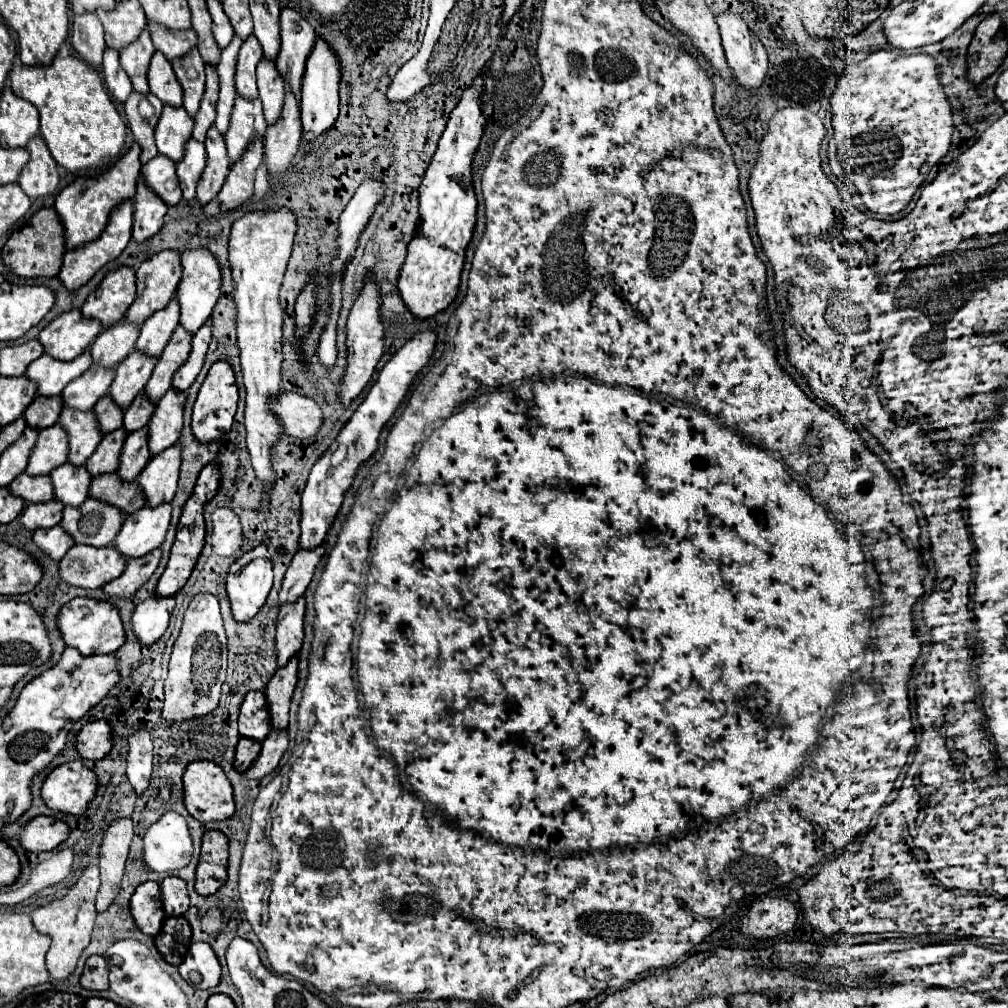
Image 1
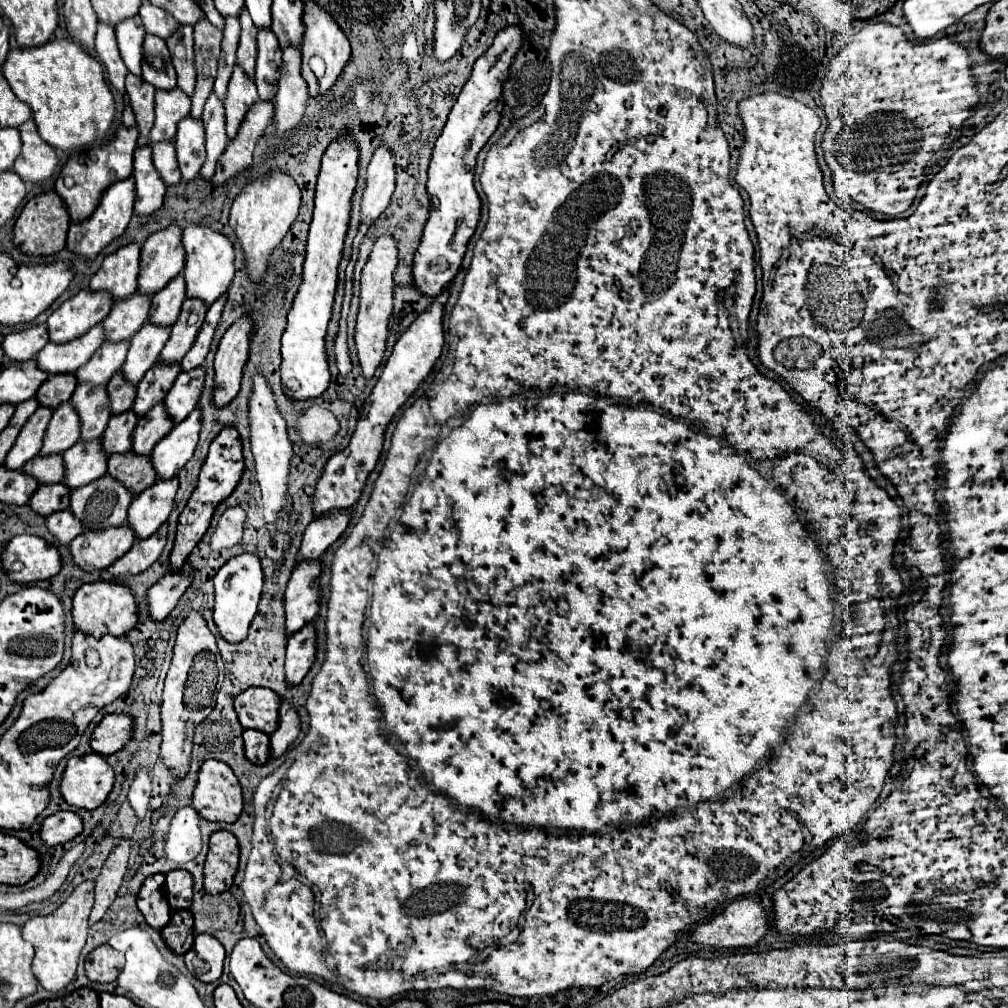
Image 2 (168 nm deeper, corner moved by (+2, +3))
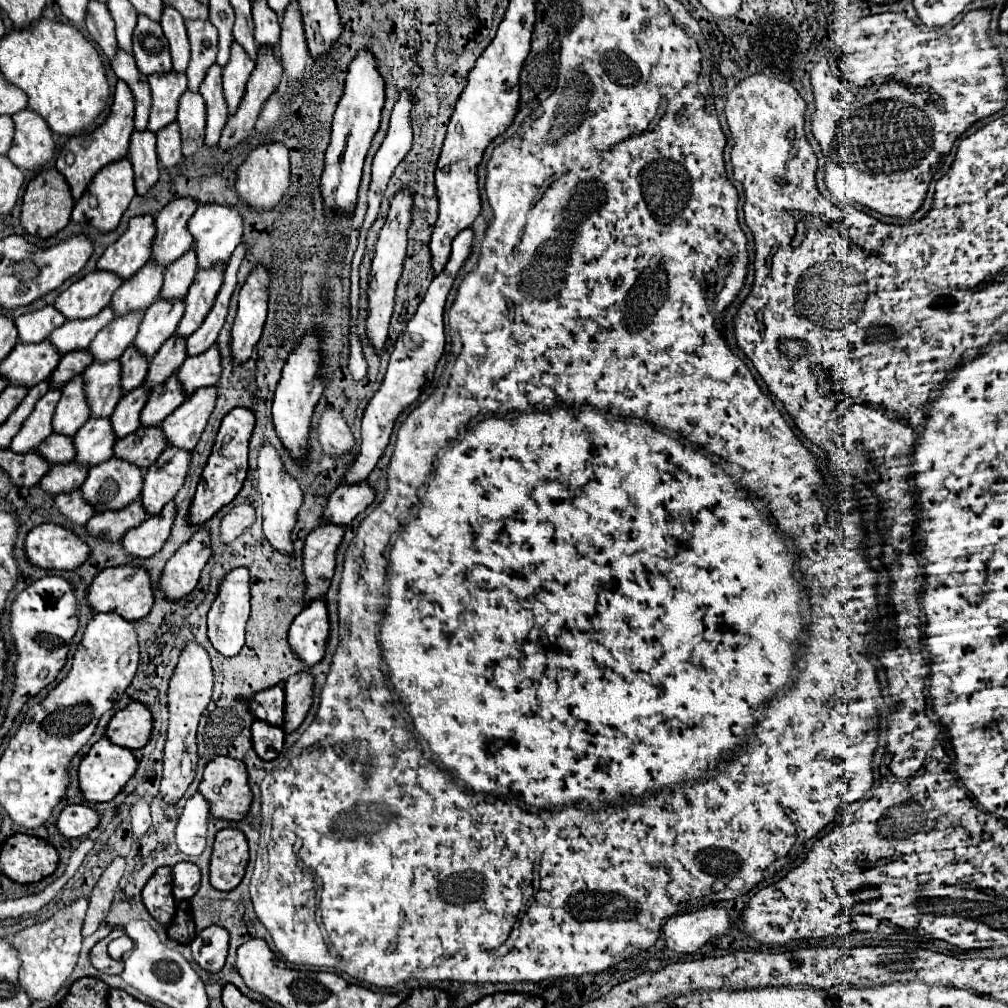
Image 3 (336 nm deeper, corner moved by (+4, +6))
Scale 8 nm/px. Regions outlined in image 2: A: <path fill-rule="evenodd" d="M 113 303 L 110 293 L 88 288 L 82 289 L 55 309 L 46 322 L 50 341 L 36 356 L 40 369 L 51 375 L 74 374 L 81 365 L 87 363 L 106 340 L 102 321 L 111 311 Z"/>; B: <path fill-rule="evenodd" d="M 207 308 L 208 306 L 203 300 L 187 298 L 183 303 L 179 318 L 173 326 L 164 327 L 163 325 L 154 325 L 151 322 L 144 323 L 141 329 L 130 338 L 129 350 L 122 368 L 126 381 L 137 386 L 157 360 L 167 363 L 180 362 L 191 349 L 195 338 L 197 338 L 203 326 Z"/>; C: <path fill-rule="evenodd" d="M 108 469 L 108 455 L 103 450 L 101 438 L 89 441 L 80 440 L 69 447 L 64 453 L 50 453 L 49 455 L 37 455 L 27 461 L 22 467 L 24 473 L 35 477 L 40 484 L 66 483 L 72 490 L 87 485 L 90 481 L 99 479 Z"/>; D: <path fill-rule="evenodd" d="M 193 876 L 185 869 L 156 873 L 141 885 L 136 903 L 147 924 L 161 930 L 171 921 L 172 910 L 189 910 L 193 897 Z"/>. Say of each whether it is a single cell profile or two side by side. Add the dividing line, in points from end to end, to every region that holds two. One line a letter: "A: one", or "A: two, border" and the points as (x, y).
A: two, border (101, 323), (94, 324), (82, 335), (75, 336), (65, 342), (50, 341)
B: two, border (171, 326), (168, 339), (158, 356), (159, 359)
C: two, border (62, 453), (64, 463), (62, 481)
D: two, border (166, 874), (164, 876), (165, 894), (168, 904), (172, 909)

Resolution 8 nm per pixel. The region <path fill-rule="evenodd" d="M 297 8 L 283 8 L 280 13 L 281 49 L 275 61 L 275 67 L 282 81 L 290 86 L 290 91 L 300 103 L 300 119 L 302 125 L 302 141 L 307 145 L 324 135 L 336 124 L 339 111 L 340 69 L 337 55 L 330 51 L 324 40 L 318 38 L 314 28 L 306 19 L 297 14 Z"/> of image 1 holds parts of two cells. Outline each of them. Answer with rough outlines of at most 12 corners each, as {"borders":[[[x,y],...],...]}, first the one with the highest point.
{"borders":[[[297,8],[281,10],[274,61],[300,102],[305,67],[318,37]],[[318,38],[299,102],[303,144],[334,128],[337,55]]]}

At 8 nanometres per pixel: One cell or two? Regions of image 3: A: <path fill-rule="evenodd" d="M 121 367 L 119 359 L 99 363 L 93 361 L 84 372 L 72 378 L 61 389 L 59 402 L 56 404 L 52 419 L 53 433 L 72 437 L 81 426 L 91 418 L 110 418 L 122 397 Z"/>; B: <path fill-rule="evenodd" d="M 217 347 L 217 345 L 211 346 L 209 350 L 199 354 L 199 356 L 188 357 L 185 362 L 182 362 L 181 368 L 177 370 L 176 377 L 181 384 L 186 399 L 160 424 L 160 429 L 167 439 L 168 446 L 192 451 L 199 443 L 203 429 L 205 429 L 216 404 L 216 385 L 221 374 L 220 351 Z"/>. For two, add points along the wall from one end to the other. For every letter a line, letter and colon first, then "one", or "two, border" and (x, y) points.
A: two, border (81, 375), (83, 381), (82, 389), (90, 416)
B: two, border (215, 386), (201, 386), (186, 397)

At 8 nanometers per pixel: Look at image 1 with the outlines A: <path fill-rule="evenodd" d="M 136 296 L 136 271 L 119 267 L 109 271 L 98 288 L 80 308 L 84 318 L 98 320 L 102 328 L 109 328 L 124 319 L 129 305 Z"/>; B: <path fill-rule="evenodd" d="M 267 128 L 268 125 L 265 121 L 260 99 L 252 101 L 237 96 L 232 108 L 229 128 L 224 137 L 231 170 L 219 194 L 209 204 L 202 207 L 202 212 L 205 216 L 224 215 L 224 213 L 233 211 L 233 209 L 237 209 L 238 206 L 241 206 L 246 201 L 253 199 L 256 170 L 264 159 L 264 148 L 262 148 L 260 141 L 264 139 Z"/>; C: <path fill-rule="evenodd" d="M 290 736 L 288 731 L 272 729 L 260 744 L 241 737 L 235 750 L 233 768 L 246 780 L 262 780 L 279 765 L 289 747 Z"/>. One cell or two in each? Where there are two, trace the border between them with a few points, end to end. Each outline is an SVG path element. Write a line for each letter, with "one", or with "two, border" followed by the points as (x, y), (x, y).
A: one
B: two, border (259, 141), (255, 141), (244, 152), (243, 156), (231, 165)
C: two, border (260, 744), (259, 753), (252, 764), (241, 772)

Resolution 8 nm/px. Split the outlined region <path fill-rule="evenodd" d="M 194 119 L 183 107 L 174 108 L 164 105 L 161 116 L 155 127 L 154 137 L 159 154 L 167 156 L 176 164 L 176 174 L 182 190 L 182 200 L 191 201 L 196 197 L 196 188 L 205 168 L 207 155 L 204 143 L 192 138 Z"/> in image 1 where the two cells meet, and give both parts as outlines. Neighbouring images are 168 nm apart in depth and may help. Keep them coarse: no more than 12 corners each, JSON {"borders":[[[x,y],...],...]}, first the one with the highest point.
{"borders":[[[164,105],[154,132],[159,154],[178,164],[194,119]],[[192,137],[176,164],[182,200],[196,197],[207,161],[204,143]]]}

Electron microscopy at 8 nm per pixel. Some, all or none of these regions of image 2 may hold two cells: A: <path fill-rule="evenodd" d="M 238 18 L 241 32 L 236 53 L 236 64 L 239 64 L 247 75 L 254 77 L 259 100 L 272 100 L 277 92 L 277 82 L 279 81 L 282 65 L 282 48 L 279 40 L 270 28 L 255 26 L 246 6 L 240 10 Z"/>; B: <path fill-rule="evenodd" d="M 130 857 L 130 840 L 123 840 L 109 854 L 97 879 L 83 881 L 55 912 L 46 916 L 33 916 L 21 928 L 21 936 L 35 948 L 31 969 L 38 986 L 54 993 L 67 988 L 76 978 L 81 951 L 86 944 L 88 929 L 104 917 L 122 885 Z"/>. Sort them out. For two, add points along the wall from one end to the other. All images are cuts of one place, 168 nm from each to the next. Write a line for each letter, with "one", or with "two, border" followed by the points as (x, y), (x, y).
A: two, border (259, 28), (256, 34), (254, 76)
B: two, border (94, 882), (93, 903), (87, 919), (90, 924)

